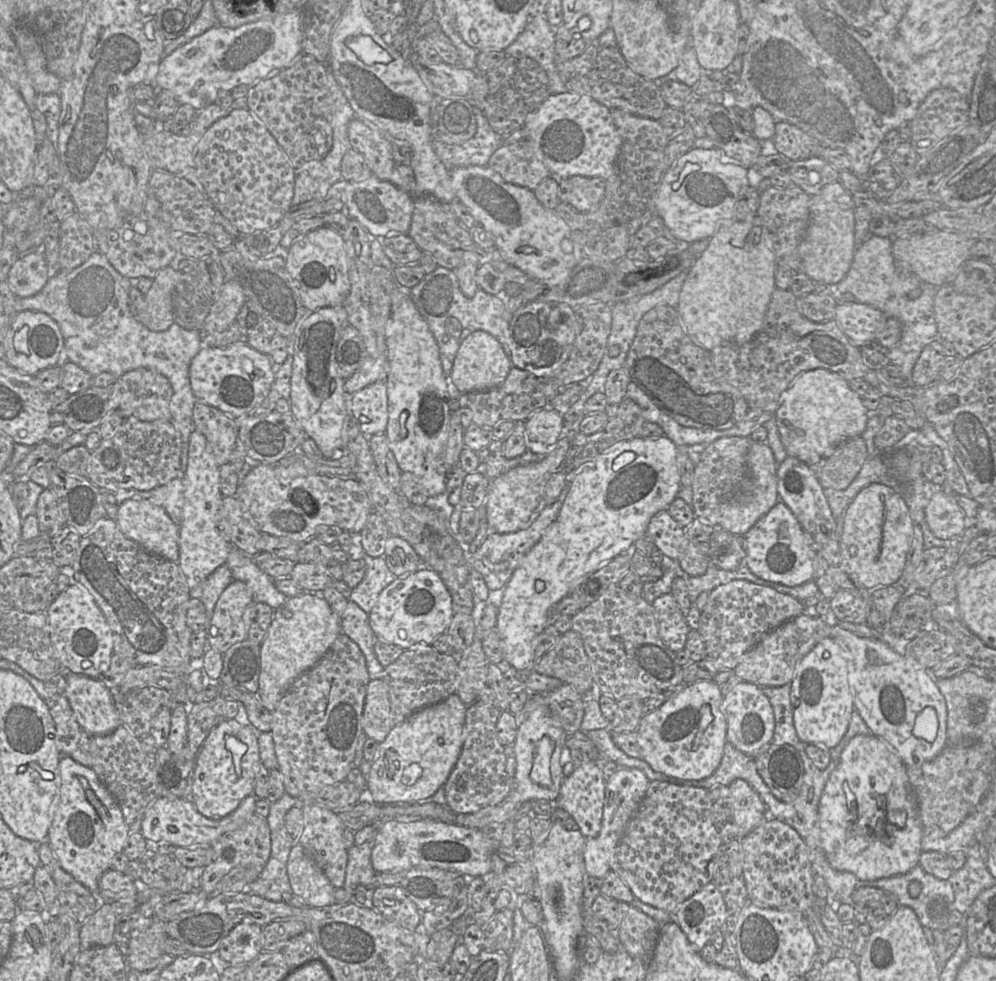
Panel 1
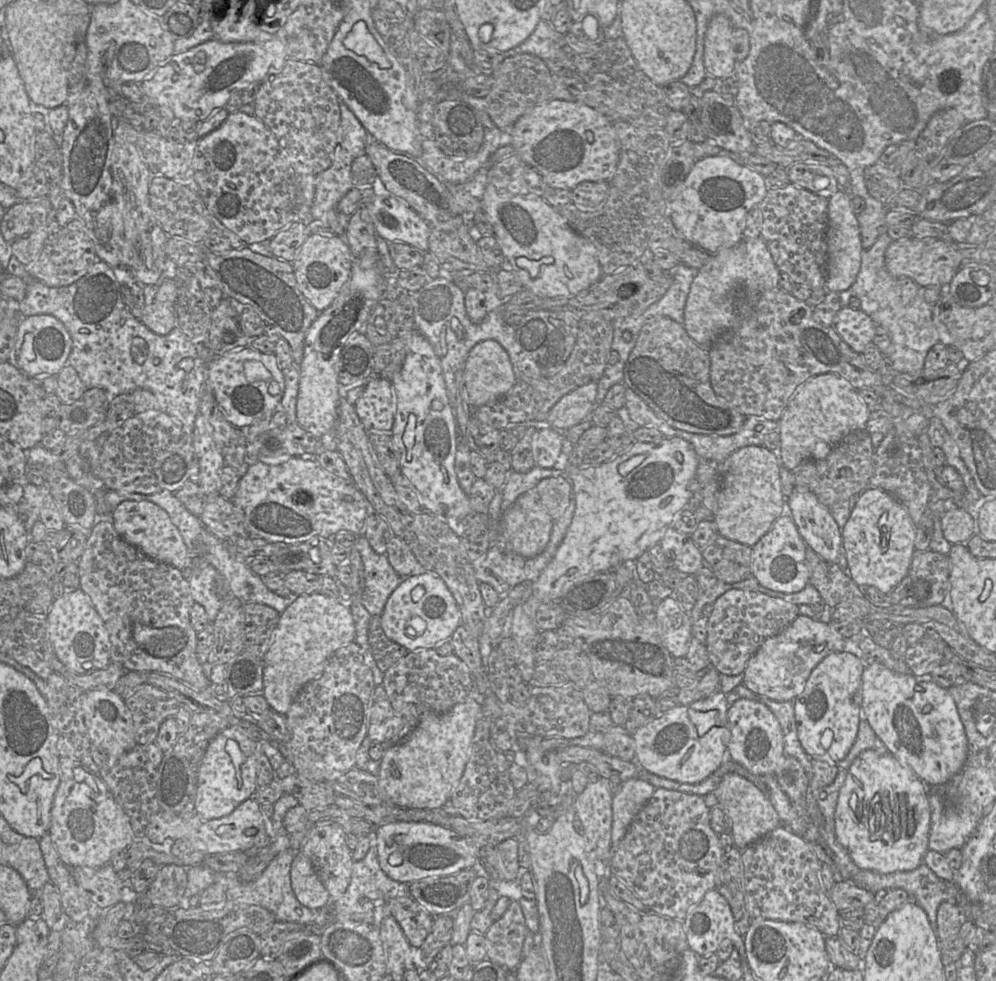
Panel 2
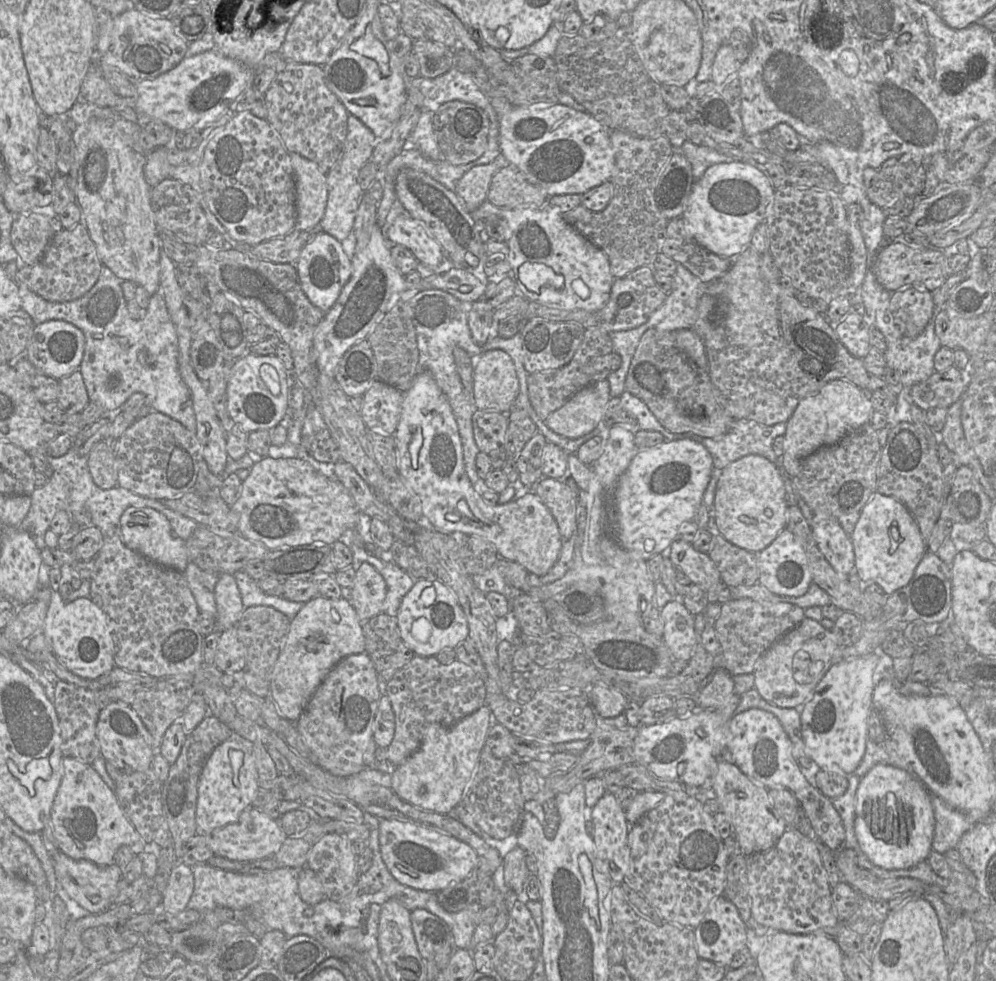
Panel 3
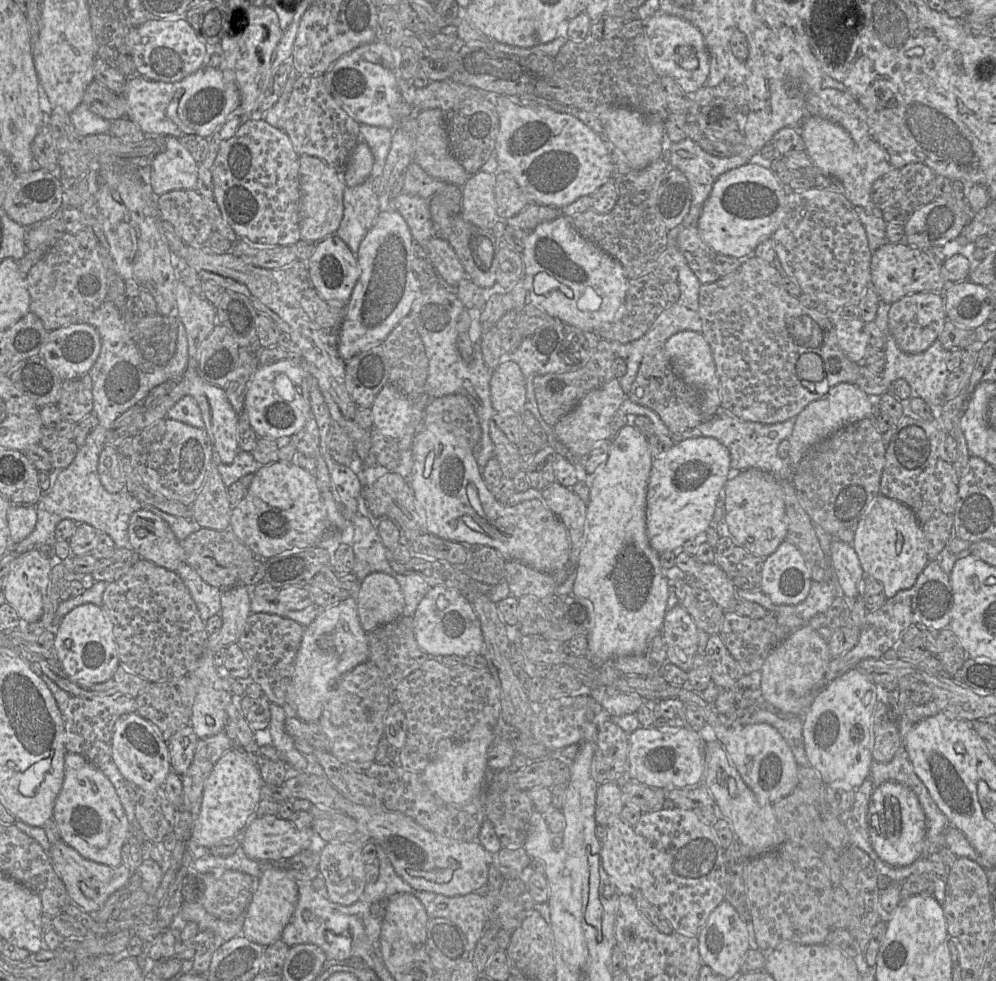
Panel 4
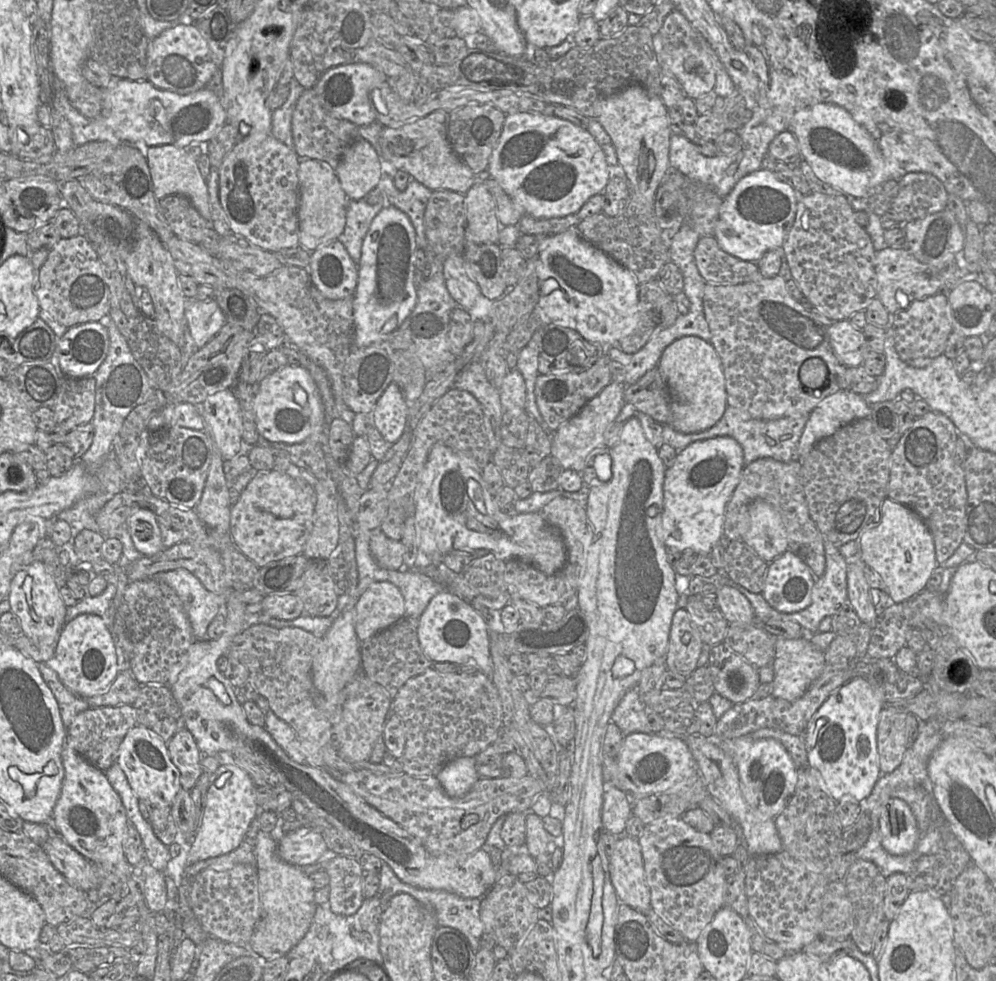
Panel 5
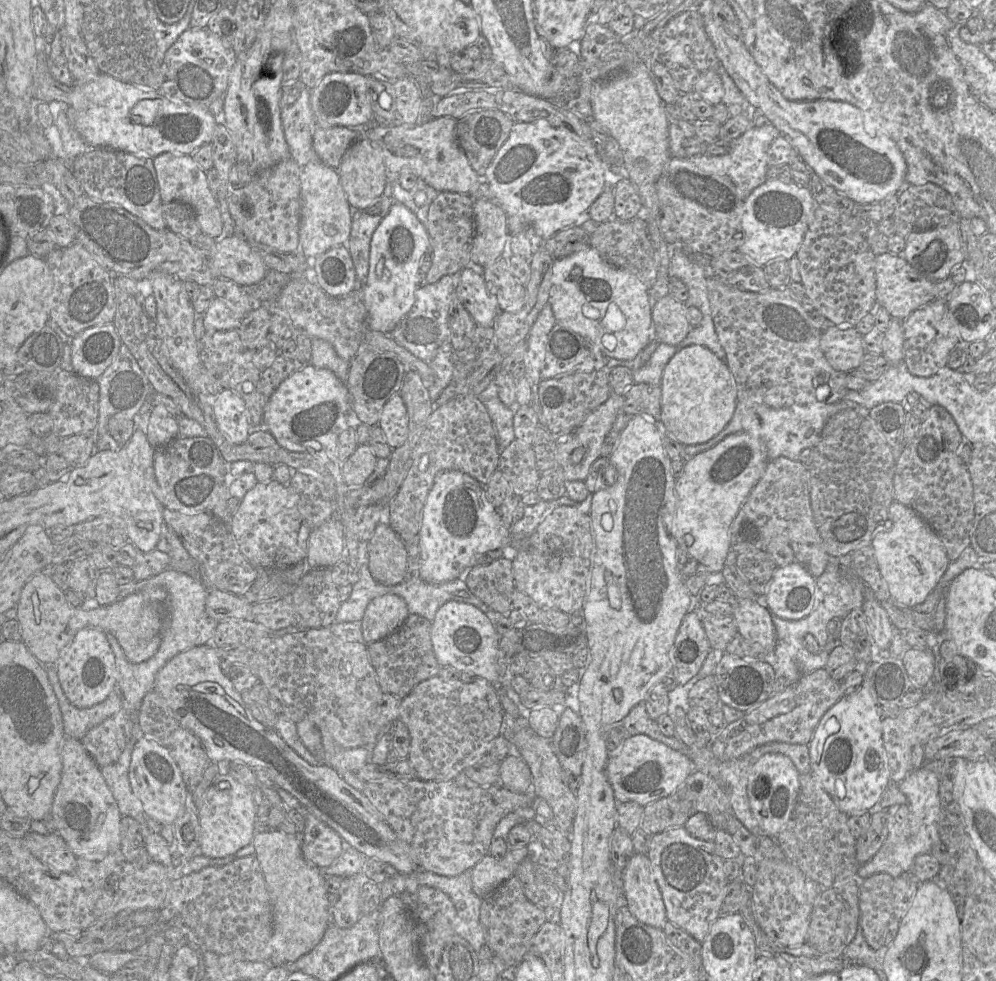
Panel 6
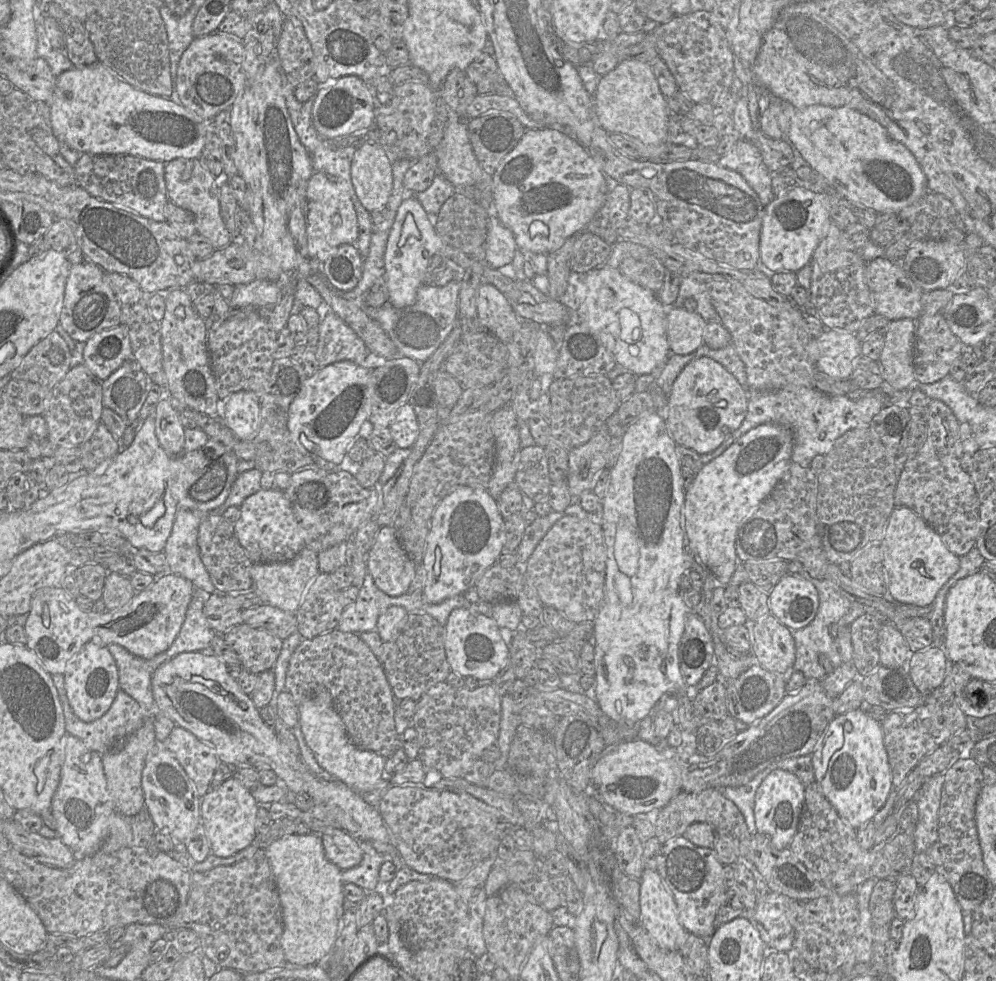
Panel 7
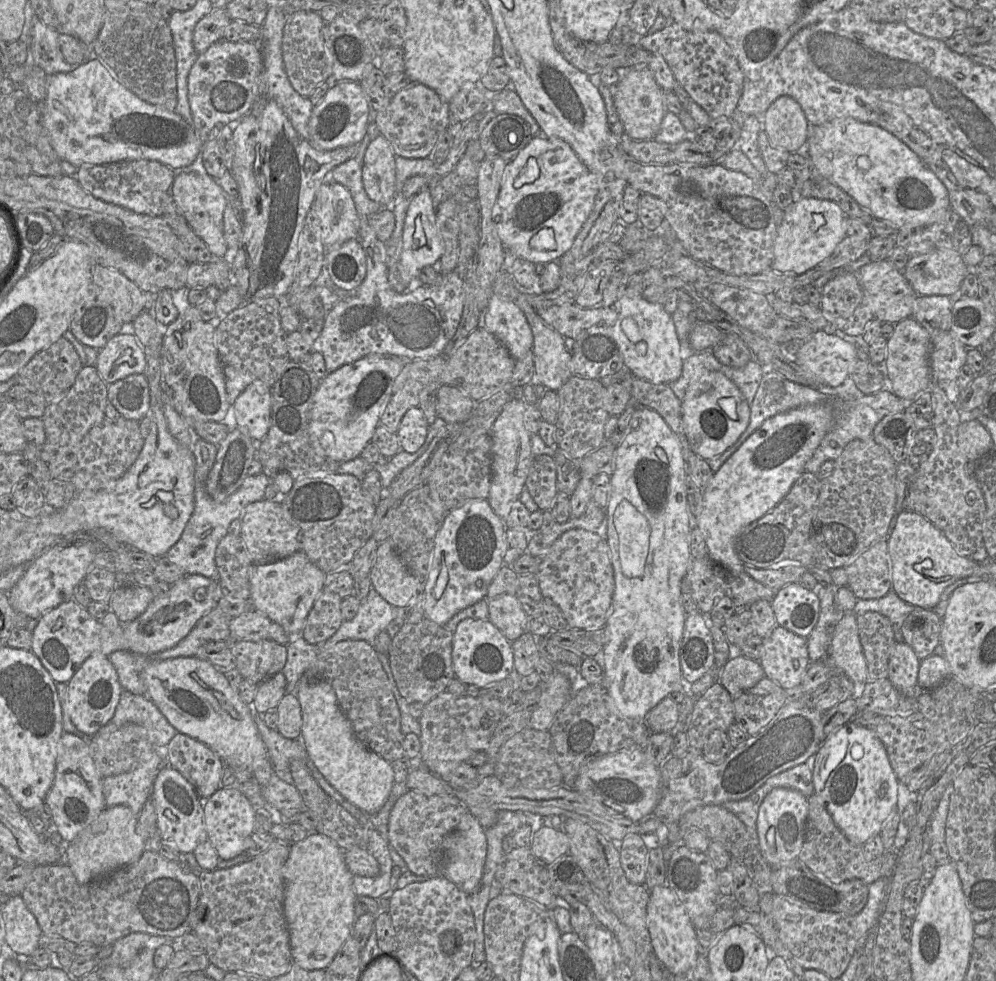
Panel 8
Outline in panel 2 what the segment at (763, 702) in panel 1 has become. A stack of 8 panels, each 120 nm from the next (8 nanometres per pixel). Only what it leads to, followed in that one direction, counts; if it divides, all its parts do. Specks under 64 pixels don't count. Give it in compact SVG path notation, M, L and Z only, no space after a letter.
M738 699L727 710L729 723L729 757L755 775L773 775L785 755L783 733L773 712L763 703Z

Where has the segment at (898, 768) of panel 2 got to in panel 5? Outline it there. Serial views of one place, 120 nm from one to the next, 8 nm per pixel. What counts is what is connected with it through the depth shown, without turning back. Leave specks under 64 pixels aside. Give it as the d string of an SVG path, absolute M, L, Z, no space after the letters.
M893 798L884 806L879 817L883 848L892 855L905 855L913 851L919 840L919 829L909 805Z

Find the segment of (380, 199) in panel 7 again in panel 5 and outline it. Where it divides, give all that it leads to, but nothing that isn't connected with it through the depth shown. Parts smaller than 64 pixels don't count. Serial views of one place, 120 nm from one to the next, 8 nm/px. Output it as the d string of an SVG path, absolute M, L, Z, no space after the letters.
M365 139L354 141L335 169L341 187L349 200L359 200L378 186L384 173L393 168L385 164Z

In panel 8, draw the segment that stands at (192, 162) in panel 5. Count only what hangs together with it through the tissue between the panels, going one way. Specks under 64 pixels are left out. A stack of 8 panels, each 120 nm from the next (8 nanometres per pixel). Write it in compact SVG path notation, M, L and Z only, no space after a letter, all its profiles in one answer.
M176 172L170 193L191 229L205 242L212 255L223 258L227 252L223 233L223 213L228 195L216 180L208 174Z

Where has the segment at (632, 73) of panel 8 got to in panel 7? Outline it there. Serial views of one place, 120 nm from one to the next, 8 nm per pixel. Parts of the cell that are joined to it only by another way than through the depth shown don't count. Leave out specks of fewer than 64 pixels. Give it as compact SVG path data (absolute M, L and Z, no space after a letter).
M624 59L612 71L600 76L593 97L593 109L600 127L608 133L635 138L646 145L668 143L669 116L666 98L659 89L649 63Z

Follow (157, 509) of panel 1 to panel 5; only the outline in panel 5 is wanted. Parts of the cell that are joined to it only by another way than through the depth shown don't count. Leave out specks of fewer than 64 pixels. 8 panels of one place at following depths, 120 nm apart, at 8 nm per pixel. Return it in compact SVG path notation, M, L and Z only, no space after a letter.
M136 508L126 518L131 540L143 556L153 556L164 549L156 515L147 508Z

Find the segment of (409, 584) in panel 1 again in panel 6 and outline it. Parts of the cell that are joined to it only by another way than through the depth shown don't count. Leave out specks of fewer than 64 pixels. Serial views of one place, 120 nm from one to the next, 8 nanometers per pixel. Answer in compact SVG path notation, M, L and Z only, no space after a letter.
M448 601L436 612L431 621L431 641L441 667L451 666L461 672L471 672L499 685L497 654L500 636L491 621L478 608L459 601Z

